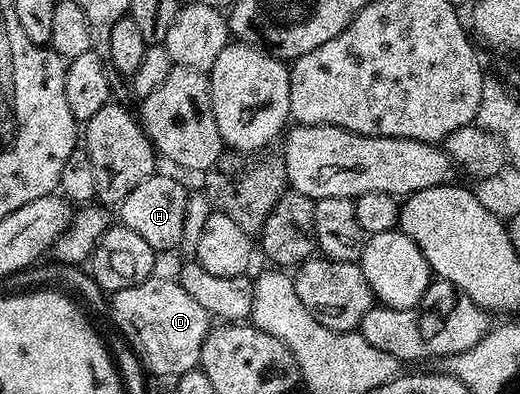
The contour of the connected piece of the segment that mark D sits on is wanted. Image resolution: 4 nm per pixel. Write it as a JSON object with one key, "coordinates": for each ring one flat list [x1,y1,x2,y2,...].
{"coordinates":[[153,274,147,280,126,290,111,293,112,320,121,337,136,351,137,358,149,373,156,376,179,378,193,371,200,363,202,342,206,342,208,329,213,327,213,317,186,290,182,290,179,279,167,280]]}

